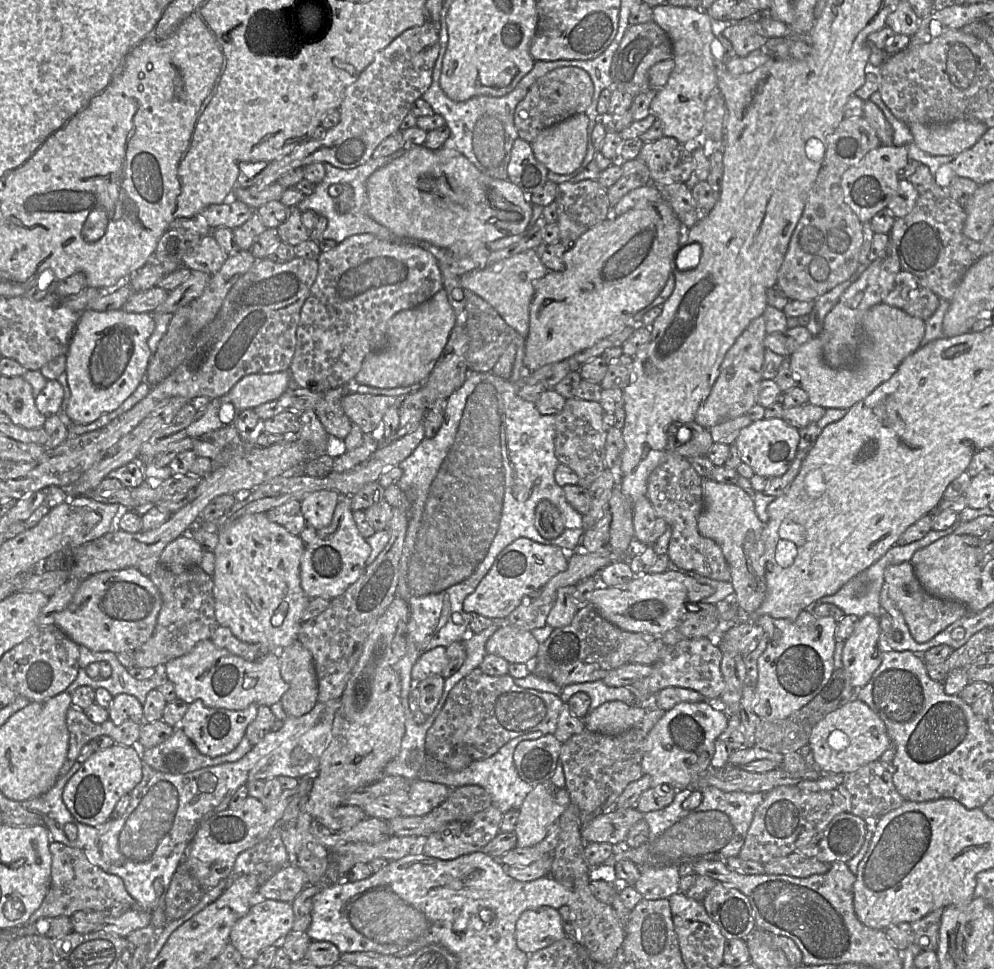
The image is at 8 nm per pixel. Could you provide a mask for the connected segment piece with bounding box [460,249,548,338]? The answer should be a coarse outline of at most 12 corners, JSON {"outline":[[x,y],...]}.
{"outline":[[536,249],[461,275],[526,338],[532,282],[547,272]]}

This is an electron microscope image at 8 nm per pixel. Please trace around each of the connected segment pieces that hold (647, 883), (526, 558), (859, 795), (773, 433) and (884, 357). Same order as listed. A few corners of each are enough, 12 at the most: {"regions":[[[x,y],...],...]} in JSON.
{"regions":[[[640,867],[633,887],[645,900],[679,892],[678,867]],[[518,538],[463,610],[505,620],[566,571],[560,547]],[[876,760],[848,774],[841,786],[847,812],[867,824],[905,800],[892,764]],[[782,418],[742,428],[742,463],[767,479],[790,467],[798,429]],[[888,304],[862,319],[857,364],[818,336],[789,357],[808,402],[848,409],[921,347],[925,321]]]}

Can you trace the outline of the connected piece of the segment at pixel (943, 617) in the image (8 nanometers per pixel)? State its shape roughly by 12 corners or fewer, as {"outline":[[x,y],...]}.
{"outline":[[910,561],[888,566],[884,582],[912,637],[929,641],[969,613],[929,594]]}

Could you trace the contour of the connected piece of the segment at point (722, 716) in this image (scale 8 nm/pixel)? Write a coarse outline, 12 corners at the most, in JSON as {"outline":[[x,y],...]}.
{"outline":[[717,701],[667,710],[645,740],[651,787],[689,788],[729,717]]}

